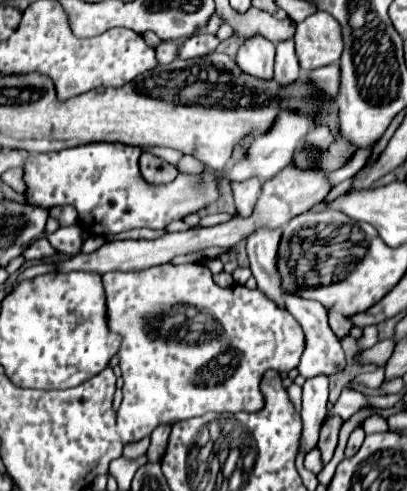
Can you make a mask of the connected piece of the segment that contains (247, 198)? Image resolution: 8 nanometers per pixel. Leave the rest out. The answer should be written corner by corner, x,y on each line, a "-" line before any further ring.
253,177
244,182
231,182
231,190
233,190
236,214
239,216
252,214
262,191
259,180

